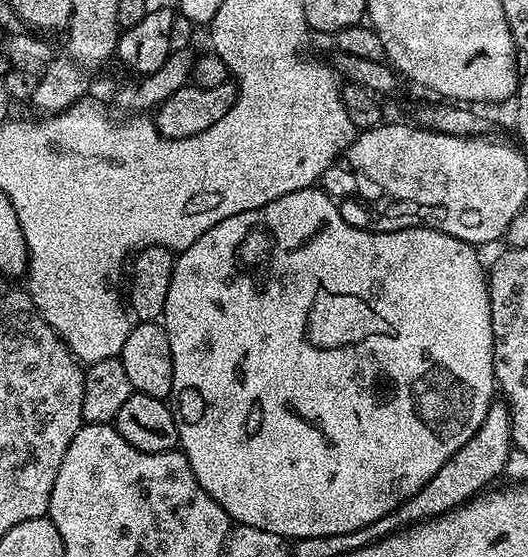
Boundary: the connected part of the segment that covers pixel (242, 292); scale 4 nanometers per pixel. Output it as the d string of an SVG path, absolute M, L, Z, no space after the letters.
M312 188L289 192L289 196L281 196L281 200L273 200L261 208L253 208L249 212L241 212L237 216L229 216L205 236L198 238L189 248L178 251L175 267L173 268L173 280L169 280L169 296L165 296L165 308L161 325L169 336L169 348L173 352L173 388L169 405L173 412L173 420L177 424L177 436L179 437L178 449L189 460L189 468L193 468L193 476L197 476L197 484L225 508L225 512L231 517L232 523L241 526L261 528L265 532L273 532L277 536L294 540L308 538L309 536L337 536L345 532L353 532L357 528L365 528L373 524L373 520L381 520L389 512L393 512L405 500L413 496L433 475L441 469L441 464L461 448L481 428L485 420L485 412L489 412L491 403L497 394L495 384L495 369L493 368L493 328L491 327L491 301L489 300L489 278L485 273L485 262L479 259L480 251L472 243L465 240L457 240L457 236L449 236L445 232L437 232L428 226L407 226L404 230L388 229L387 234L374 234L371 230L362 230L359 226L350 226L343 219L339 206L330 198L332 195L326 189Z

